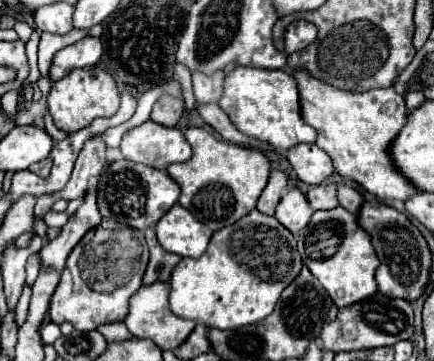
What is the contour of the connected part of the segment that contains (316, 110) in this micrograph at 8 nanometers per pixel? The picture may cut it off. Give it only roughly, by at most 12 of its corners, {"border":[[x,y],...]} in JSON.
{"border":[[292,74],[300,114],[342,178],[378,198],[418,190],[394,168],[394,86],[338,90]]}

